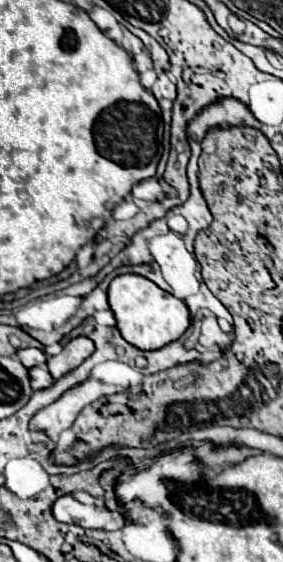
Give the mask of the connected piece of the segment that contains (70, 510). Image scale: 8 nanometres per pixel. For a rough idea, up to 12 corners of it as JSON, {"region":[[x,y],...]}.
{"region":[[59,496],[53,516],[83,528],[119,530],[121,510],[107,510],[103,500],[77,502]]}

